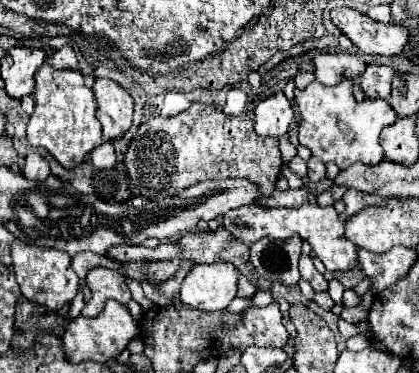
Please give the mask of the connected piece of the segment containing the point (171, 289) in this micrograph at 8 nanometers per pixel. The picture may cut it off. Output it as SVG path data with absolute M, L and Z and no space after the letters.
M182 259L182 261L180 261L180 269L176 271L174 277L158 283L158 286L143 281L142 288L145 296L155 305L158 305L158 307L164 307L164 309L174 307L174 297L176 297L178 291L180 291L180 283L184 281L186 273L188 273L192 267L194 267L192 261Z

